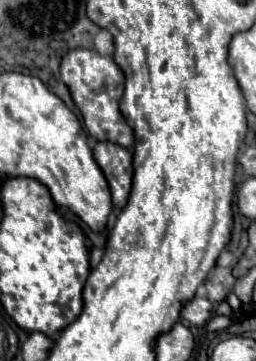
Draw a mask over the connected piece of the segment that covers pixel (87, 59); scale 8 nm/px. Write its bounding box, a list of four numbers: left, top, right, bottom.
[60,49,134,149]

